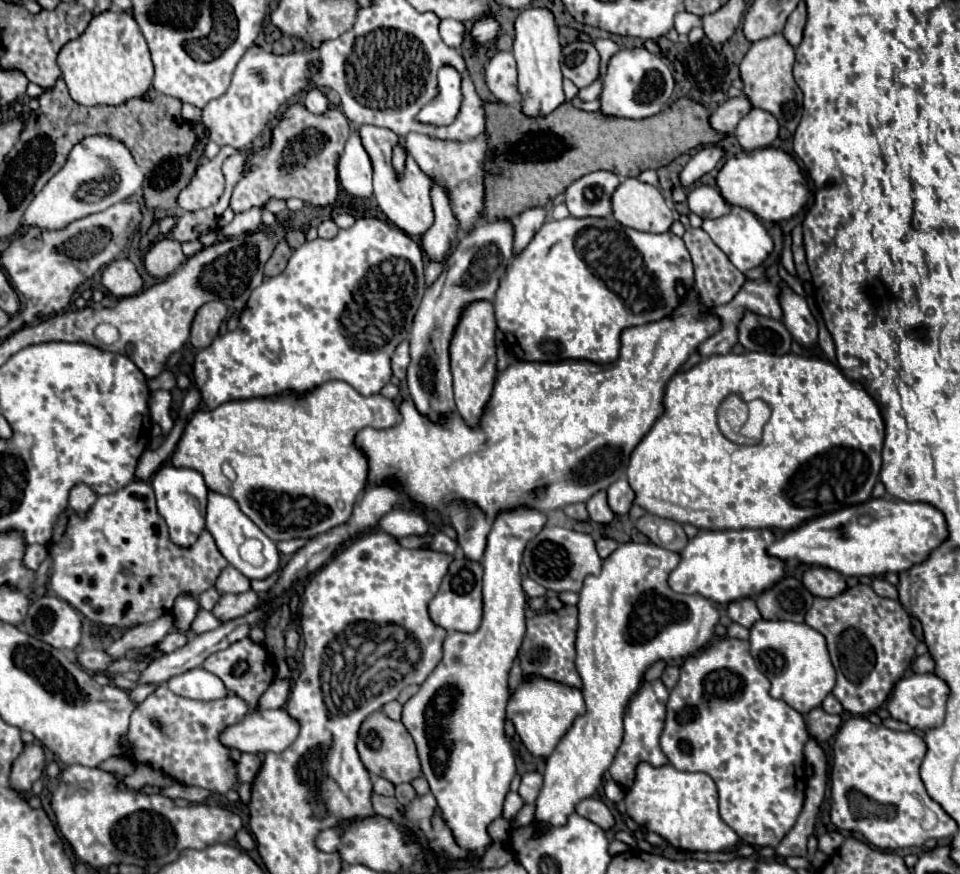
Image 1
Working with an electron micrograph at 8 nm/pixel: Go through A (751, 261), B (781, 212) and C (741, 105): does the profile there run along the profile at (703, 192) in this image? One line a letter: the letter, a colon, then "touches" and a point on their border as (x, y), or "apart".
A: touches (719, 216)
B: touches (723, 196)
C: apart

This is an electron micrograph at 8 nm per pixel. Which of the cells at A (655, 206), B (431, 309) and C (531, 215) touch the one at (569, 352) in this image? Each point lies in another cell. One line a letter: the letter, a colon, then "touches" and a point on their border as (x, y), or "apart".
A: touches (635, 228)
B: touches (502, 278)
C: touches (531, 239)

